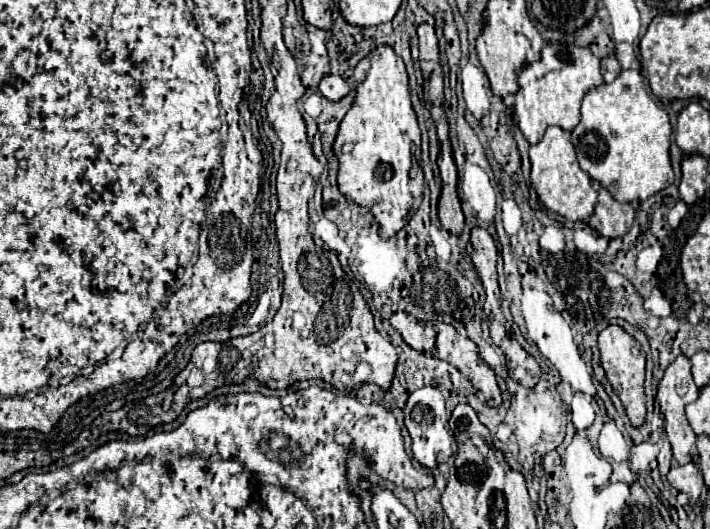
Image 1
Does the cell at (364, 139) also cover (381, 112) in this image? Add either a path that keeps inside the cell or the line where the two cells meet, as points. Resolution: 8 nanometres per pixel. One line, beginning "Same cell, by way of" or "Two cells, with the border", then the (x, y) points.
Same cell, by way of (370, 126)

